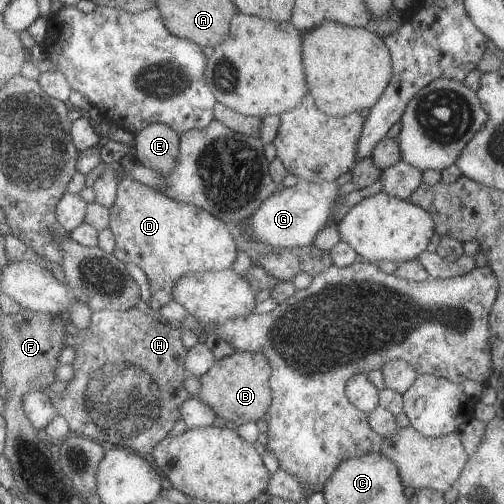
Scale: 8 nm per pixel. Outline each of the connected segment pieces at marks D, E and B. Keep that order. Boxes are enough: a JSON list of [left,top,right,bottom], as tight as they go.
[[110,175,238,310],[133,123,180,178],[201,351,274,425]]

